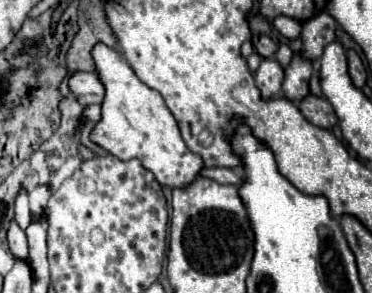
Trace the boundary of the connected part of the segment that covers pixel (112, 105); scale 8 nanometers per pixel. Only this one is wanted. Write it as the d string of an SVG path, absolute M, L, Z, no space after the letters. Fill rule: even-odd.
M96 43L90 55L94 59L96 75L106 89L102 101L102 117L94 125L90 139L122 161L138 159L144 169L154 173L160 185L166 185L170 189L188 185L204 165L202 159L196 153L190 153L190 149L182 141L178 123L166 109L162 95L144 85L116 49L104 43Z

